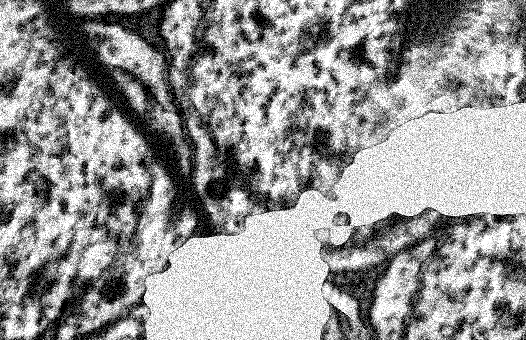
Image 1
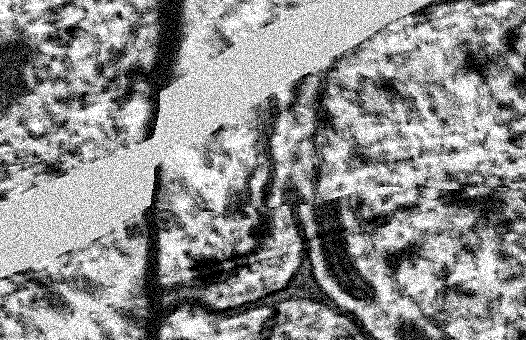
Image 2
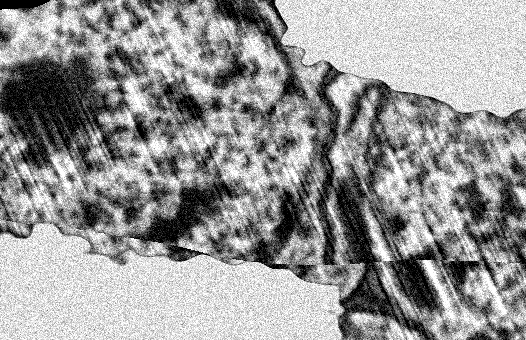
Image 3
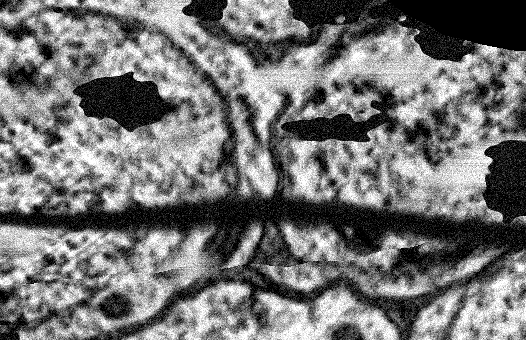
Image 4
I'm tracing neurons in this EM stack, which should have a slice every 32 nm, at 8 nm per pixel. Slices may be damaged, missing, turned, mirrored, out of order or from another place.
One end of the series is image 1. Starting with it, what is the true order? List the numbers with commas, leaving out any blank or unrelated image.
1, 3, 4, 2

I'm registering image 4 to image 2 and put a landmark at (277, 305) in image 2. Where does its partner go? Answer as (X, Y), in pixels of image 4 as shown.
(252, 288)

